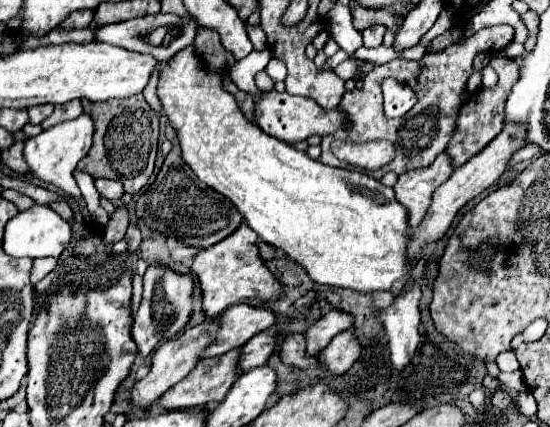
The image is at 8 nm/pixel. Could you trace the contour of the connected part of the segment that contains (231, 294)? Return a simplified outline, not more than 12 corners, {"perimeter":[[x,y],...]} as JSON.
{"perimeter":[[245,223],[191,265],[207,317],[243,299],[275,301],[265,267]]}

